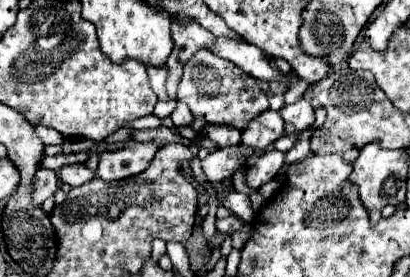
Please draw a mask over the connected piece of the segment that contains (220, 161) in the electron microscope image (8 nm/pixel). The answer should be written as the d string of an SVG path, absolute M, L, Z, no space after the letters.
M234 145L234 147L218 149L218 151L210 153L202 161L202 169L204 169L206 177L212 183L224 181L226 177L230 177L232 173L238 171L238 167L240 167L240 155L246 155L246 147L244 145Z

